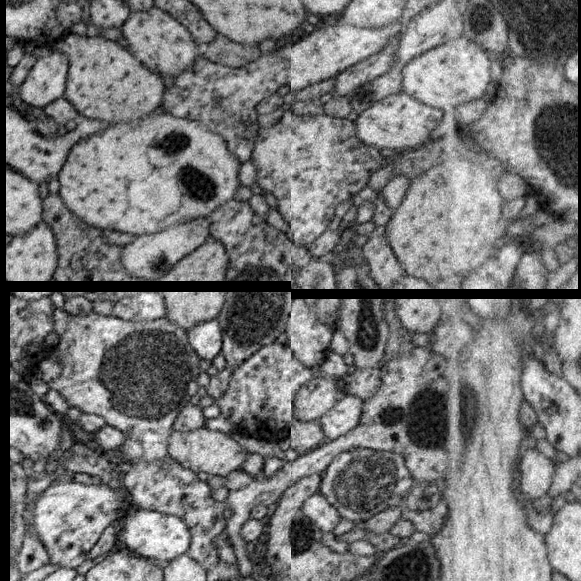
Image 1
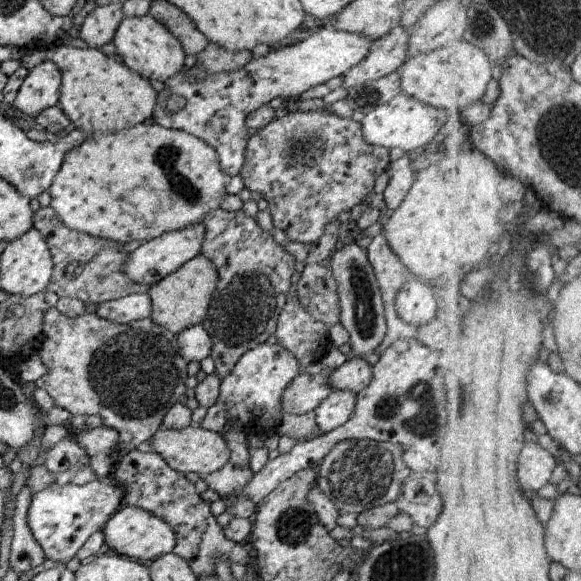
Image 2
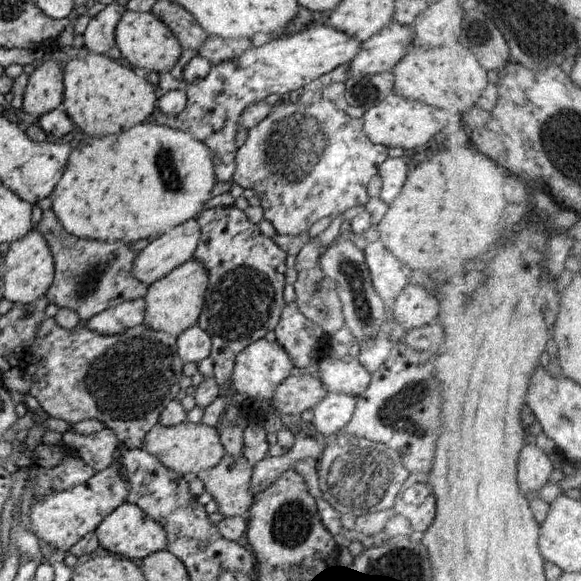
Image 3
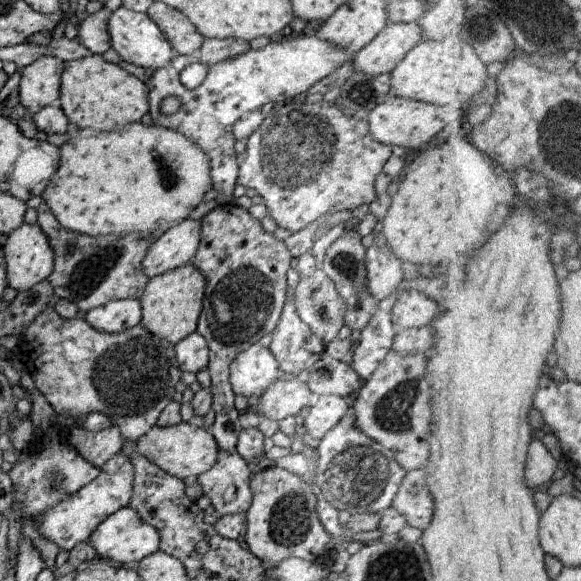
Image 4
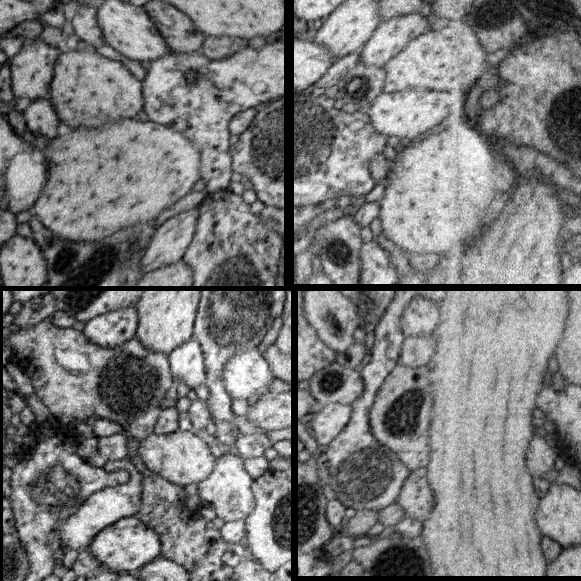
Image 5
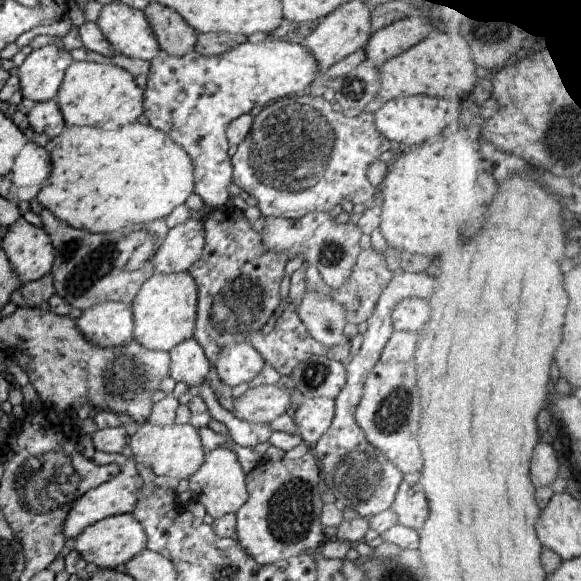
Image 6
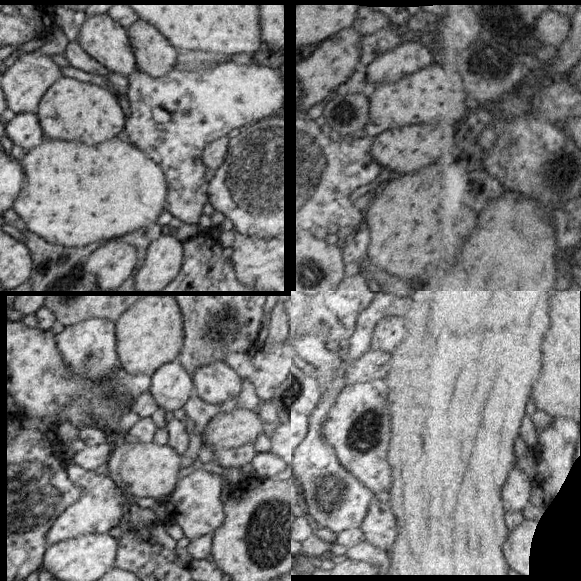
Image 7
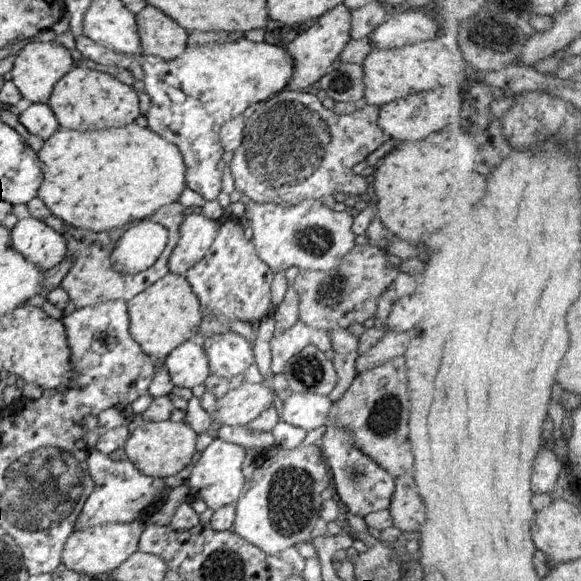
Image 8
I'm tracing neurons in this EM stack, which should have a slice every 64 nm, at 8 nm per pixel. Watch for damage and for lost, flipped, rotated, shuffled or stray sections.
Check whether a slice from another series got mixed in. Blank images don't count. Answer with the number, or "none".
none

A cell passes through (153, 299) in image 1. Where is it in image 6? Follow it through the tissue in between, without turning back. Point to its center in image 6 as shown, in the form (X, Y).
(110, 325)

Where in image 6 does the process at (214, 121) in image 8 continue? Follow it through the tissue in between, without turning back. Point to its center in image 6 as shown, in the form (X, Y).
(193, 98)

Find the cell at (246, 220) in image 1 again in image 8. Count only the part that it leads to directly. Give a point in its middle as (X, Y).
(231, 281)

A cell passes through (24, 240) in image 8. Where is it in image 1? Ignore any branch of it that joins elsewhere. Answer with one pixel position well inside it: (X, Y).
(29, 261)

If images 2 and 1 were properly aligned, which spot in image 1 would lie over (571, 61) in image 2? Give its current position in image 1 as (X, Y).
(567, 59)

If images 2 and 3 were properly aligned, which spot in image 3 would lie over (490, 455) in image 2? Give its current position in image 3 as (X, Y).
(488, 457)

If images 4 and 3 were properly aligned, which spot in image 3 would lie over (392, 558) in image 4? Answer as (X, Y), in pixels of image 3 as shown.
(392, 561)

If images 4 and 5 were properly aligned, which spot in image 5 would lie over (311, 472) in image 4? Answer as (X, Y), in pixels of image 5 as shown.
(320, 473)

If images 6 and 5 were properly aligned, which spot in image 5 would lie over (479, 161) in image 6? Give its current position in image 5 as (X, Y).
(484, 148)

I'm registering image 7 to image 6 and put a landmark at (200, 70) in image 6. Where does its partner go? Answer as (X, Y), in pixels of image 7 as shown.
(183, 90)

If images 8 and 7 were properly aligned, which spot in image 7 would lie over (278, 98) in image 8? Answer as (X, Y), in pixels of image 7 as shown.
(261, 121)

